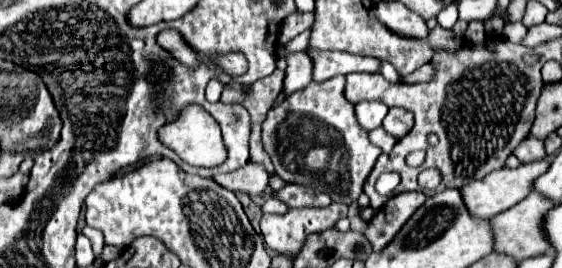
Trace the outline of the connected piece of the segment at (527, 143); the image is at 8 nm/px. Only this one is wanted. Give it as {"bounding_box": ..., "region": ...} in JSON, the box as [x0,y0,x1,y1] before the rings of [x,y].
{"bounding_box":[514,136,546,164],"region":[[[528,136],[528,138],[518,146],[518,150],[514,150],[514,156],[516,156],[522,164],[542,160],[542,158],[546,158],[544,142],[538,140],[538,138],[534,138],[534,136]]]}

